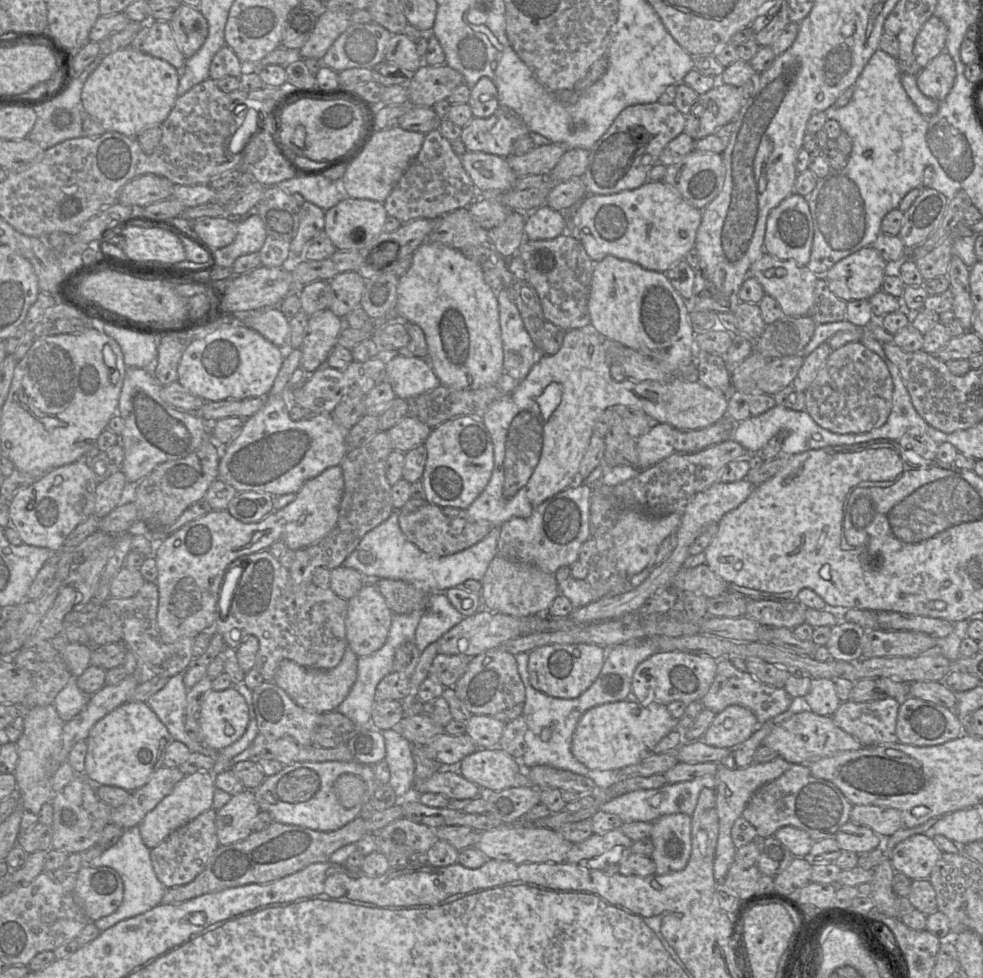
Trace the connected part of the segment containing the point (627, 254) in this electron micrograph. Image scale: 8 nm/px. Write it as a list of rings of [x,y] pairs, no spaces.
[[[664,181],[646,182],[637,189],[616,194],[587,194],[578,204],[569,233],[580,240],[594,263],[612,255],[639,264],[647,270],[665,273],[674,264],[685,260],[687,253],[695,247],[701,220],[702,210],[686,202],[675,187]]]

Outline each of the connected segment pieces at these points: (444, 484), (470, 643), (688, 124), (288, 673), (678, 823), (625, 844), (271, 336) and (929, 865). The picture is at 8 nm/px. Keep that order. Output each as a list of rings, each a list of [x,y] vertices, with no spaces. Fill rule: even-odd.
[[[458,416],[432,429],[423,444],[427,460],[422,475],[425,500],[439,507],[466,510],[483,492],[494,468],[494,446],[483,419]]]
[[[483,611],[464,619],[441,636],[438,653],[475,657],[521,637],[521,617]]]
[[[717,83],[711,90],[699,95],[685,116],[684,133],[693,140],[705,138],[731,122],[743,104],[739,89]]]
[[[347,646],[340,663],[330,670],[302,667],[289,659],[283,659],[276,670],[273,682],[282,688],[300,707],[309,712],[335,711],[351,691],[357,679],[358,656]]]
[[[684,813],[663,815],[652,823],[650,839],[654,844],[651,855],[656,874],[665,875],[683,870],[691,854],[691,816]]]
[[[619,828],[604,834],[592,834],[572,845],[565,862],[603,869],[609,864],[620,863],[631,853],[633,842]]]
[[[278,306],[233,316],[250,329],[286,351],[290,345],[290,324]]]
[[[915,834],[901,841],[887,855],[895,872],[916,880],[929,879],[942,853],[931,836]]]

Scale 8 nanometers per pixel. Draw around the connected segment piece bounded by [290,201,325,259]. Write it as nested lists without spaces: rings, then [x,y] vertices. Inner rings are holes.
[[[305,201],[301,207],[300,222],[296,236],[290,242],[291,258],[301,259],[306,244],[324,230],[325,211]]]

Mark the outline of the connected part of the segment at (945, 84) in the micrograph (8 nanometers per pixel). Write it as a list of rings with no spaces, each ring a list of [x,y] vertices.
[[[943,51],[934,57],[916,76],[916,84],[926,97],[941,102],[949,94],[956,78],[955,64]]]

